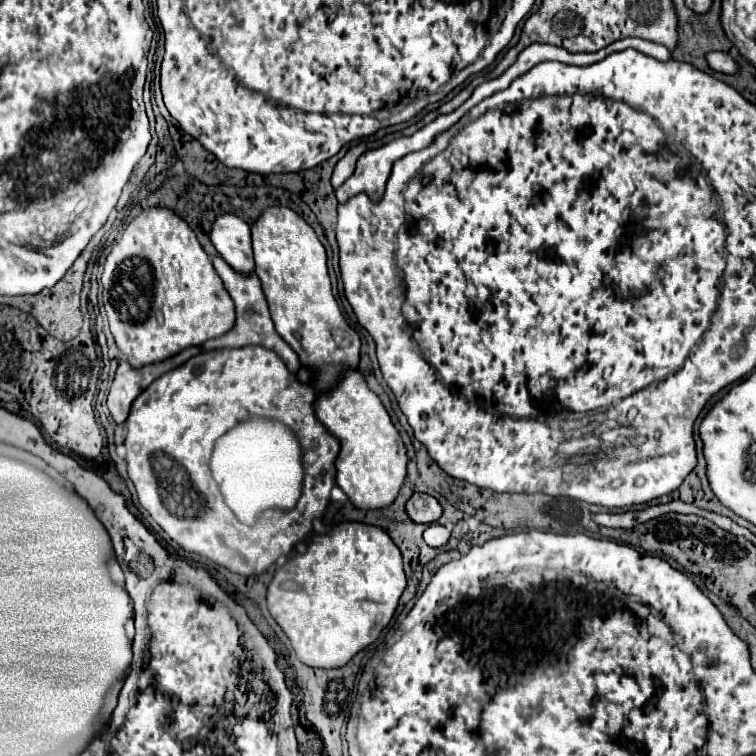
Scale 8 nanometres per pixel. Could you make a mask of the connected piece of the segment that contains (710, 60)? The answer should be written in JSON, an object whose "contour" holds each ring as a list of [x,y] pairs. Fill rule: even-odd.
{"contour":[[[709,52],[705,56],[707,64],[711,70],[715,72],[723,72],[723,74],[735,74],[737,72],[737,64],[733,62],[733,58],[729,54],[723,54],[723,52]]]}

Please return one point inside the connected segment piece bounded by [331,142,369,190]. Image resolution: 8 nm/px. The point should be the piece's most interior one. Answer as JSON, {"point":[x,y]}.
{"point":[344,168]}

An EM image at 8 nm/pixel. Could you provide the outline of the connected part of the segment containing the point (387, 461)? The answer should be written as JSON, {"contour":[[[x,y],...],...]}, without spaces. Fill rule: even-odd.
{"contour":[[[347,368],[335,388],[317,392],[315,416],[341,444],[335,460],[337,486],[357,508],[369,510],[389,506],[397,498],[397,492],[405,480],[409,458],[385,406],[379,396],[369,390],[363,374]]]}

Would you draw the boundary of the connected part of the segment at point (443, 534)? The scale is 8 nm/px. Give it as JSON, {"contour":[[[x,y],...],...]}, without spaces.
{"contour":[[[437,522],[429,524],[429,526],[425,528],[425,532],[423,532],[423,538],[425,538],[425,542],[427,542],[429,546],[433,546],[433,548],[439,548],[439,546],[447,544],[449,536],[451,536],[451,532],[449,532],[445,526],[437,524]]]}

